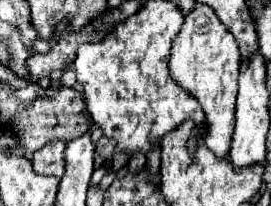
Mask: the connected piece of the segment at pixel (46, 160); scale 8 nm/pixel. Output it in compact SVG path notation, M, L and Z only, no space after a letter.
M63 140L47 142L41 150L33 152L31 164L37 174L61 178L63 176Z

